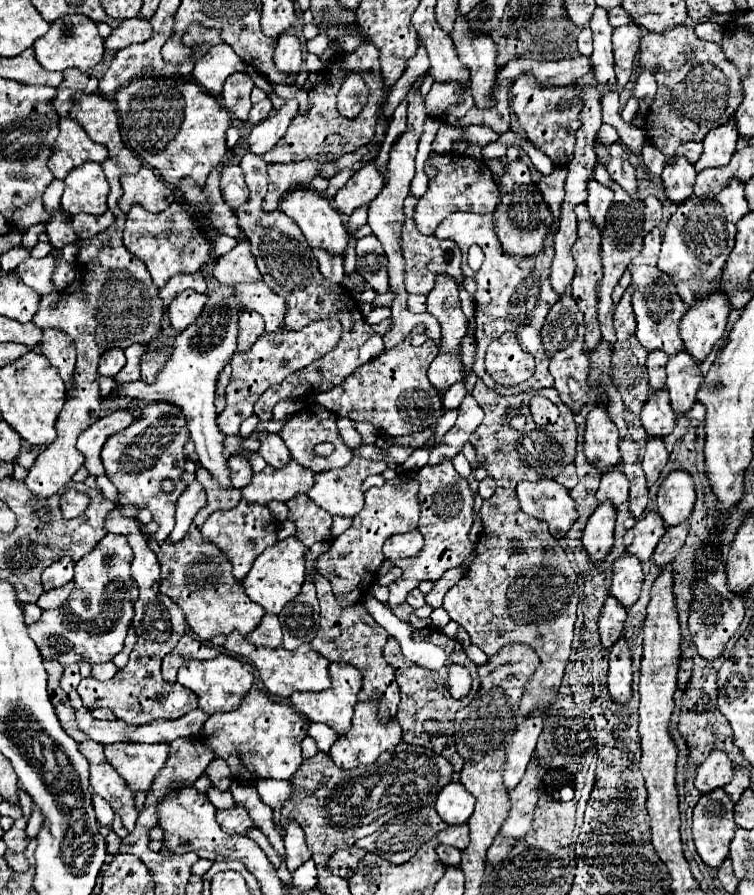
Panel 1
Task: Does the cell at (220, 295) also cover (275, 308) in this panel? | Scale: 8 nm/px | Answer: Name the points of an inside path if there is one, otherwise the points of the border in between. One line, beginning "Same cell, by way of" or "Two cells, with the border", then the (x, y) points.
Two cells, with the border (232, 287), (234, 299), (237, 300), (238, 307), (241, 308), (241, 311)

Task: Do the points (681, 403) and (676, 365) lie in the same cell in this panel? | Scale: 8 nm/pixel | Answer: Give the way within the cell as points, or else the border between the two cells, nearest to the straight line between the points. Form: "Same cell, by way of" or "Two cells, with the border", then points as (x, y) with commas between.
Same cell, by way of (676, 379)

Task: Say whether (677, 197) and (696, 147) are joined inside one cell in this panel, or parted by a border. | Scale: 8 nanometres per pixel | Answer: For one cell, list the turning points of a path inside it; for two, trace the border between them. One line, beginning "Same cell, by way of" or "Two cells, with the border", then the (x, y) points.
Two cells, with the border (674, 157), (678, 158), (679, 156), (683, 156), (683, 158), (688, 158), (694, 164)

